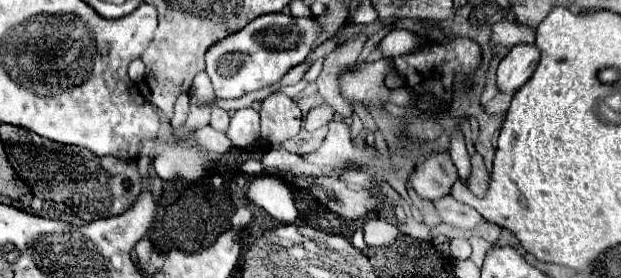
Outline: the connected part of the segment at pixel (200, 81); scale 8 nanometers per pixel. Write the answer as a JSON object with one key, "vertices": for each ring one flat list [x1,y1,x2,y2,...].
{"vertices":[[199,72,197,76,195,76,195,82,193,82,193,86,191,86,191,92,189,92,193,98,197,98,197,100,201,100,201,102,209,102,209,100,213,100,215,96,213,96,213,86,211,86,211,80,209,80,209,76,205,74,205,72]]}

